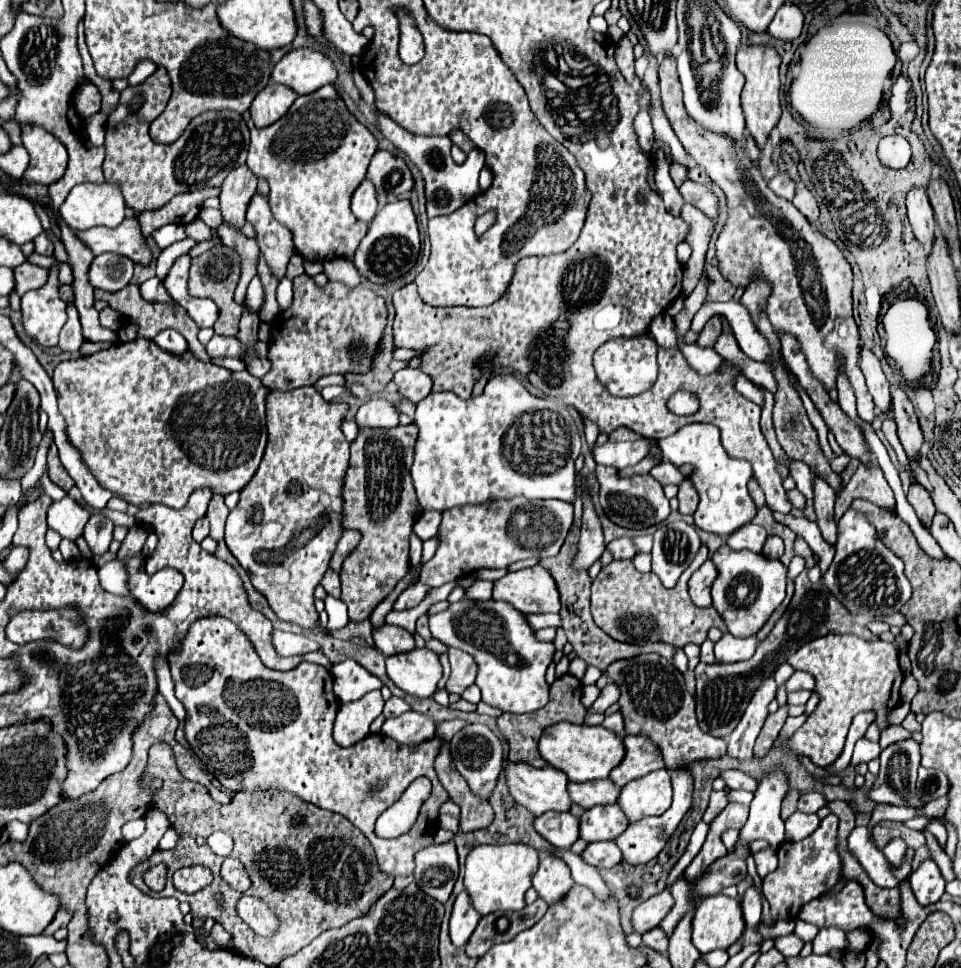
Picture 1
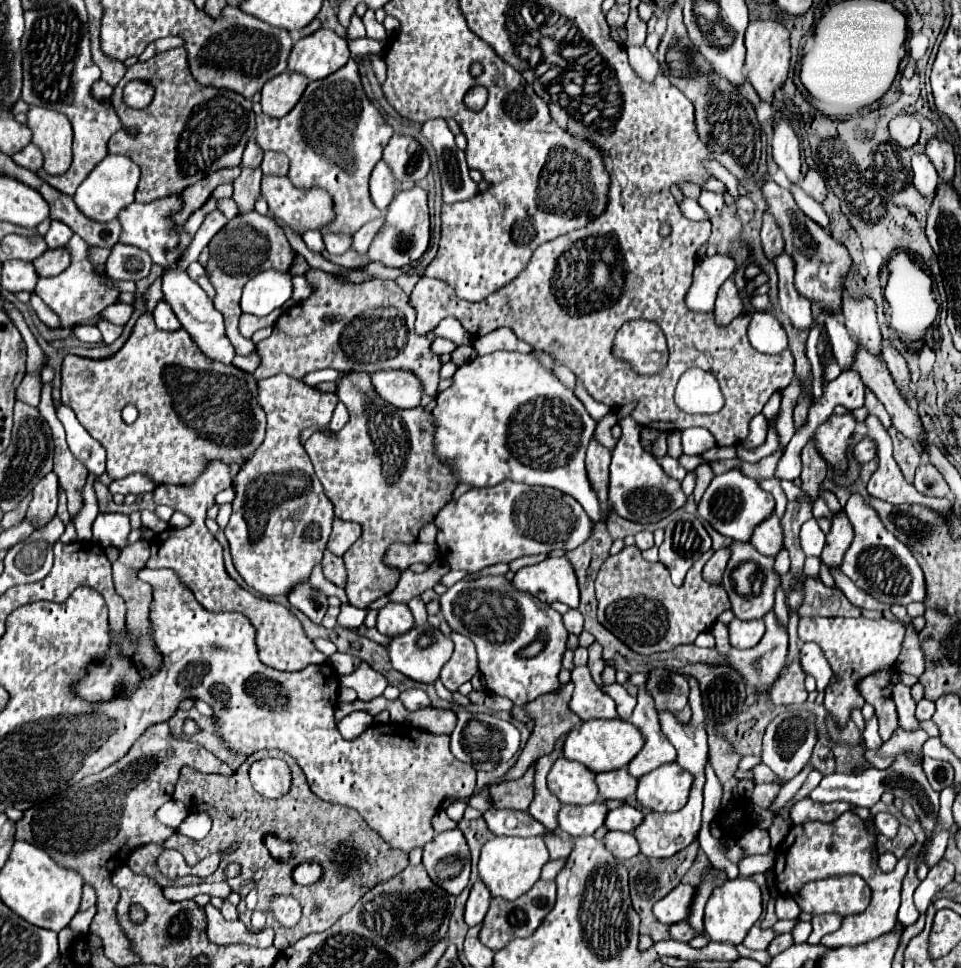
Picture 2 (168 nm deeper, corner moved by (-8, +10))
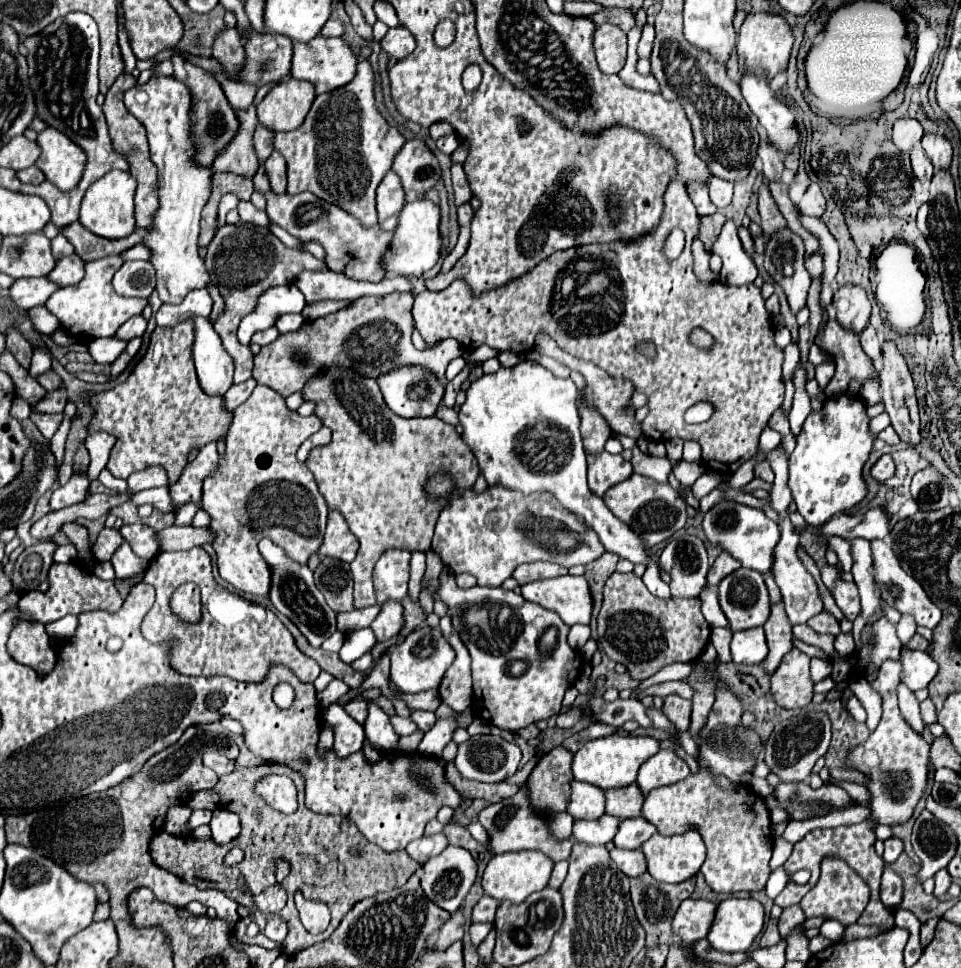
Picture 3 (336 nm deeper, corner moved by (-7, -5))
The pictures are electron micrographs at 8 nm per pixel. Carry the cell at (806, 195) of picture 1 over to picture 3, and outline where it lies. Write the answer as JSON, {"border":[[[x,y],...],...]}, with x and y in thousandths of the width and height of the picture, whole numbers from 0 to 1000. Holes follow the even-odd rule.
{"border":[[[843,190],[839,200],[835,202],[832,211],[830,211],[832,219],[839,223],[855,223],[855,219],[860,217],[860,207],[855,202],[855,196],[851,190]]]}

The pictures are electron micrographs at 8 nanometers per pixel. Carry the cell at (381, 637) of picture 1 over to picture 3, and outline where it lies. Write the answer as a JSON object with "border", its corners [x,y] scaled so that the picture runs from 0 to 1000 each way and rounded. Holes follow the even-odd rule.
{"border":[[[404,620],[402,624],[398,624],[391,640],[385,645],[393,663],[400,663],[400,661],[412,657],[418,651],[418,647],[420,647],[418,624],[412,620]]]}

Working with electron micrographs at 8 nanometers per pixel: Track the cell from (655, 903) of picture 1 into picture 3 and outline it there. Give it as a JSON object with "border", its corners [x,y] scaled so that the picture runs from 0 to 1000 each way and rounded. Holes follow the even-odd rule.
{"border":[[[716,928],[708,934],[708,938],[699,950],[699,959],[703,965],[708,965],[708,969],[712,973],[722,975],[737,967],[743,944],[745,944],[743,932]]]}

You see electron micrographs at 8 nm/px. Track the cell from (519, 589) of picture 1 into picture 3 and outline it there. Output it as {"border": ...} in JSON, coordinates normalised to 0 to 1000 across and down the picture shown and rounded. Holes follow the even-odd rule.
{"border":[[[583,595],[558,599],[543,605],[543,616],[570,630],[581,632],[587,645],[614,645],[616,612],[608,595]]]}

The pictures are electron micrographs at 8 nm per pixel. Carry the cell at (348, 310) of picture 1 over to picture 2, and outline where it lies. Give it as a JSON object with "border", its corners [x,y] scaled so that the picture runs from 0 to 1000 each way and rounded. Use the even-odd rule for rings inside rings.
{"border":[[[322,278],[317,286],[326,301],[317,311],[307,313],[288,330],[280,350],[267,354],[272,377],[265,381],[265,389],[276,392],[297,385],[315,392],[319,385],[340,379],[355,385],[426,381],[426,385],[432,385],[432,389],[440,394],[440,404],[444,408],[455,408],[457,367],[446,363],[448,352],[444,348],[432,344],[432,323],[424,313],[426,307],[411,290],[384,288],[378,292],[363,292],[334,278]]]}

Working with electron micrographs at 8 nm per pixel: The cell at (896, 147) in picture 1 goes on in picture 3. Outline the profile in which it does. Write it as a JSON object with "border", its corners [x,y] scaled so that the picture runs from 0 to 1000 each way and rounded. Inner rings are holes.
{"border":[[[937,122],[930,128],[928,145],[939,157],[947,157],[957,147],[959,138],[961,138],[961,134],[959,134],[959,128],[955,124],[951,124],[951,122]]]}

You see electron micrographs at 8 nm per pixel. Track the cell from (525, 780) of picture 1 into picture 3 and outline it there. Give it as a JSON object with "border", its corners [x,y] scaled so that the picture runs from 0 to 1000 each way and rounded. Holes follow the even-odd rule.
{"border":[[[595,808],[591,841],[599,847],[620,847],[629,841],[629,816],[610,808]]]}

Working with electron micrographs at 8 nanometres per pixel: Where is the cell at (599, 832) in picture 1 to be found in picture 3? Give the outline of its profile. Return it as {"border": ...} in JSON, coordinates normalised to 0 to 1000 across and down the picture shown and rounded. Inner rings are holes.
{"border":[[[653,845],[645,849],[645,857],[639,866],[639,872],[643,876],[666,876],[678,862],[683,862],[683,855],[672,845]]]}

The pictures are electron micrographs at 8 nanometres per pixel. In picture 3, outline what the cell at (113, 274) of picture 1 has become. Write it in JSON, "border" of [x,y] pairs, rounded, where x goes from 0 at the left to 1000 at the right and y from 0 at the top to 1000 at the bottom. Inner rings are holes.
{"border":[[[129,271],[119,283],[119,300],[127,306],[154,308],[162,295],[162,281],[156,271]]]}

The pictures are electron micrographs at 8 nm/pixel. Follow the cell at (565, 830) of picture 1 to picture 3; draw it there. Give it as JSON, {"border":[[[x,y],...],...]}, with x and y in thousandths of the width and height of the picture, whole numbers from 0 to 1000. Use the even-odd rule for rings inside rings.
{"border":[[[629,841],[622,847],[601,847],[595,853],[595,866],[608,872],[633,872],[641,864],[645,845]]]}

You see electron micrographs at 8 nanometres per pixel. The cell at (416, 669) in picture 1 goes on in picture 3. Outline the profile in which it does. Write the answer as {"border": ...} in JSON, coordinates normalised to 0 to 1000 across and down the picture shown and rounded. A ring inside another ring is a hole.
{"border":[[[439,647],[435,651],[431,651],[429,655],[425,655],[422,661],[416,663],[412,669],[408,669],[408,674],[406,674],[408,705],[418,715],[439,715],[439,713],[456,711],[462,694],[468,690],[468,686],[472,684],[472,680],[475,680],[472,669],[460,657],[458,649]]]}

